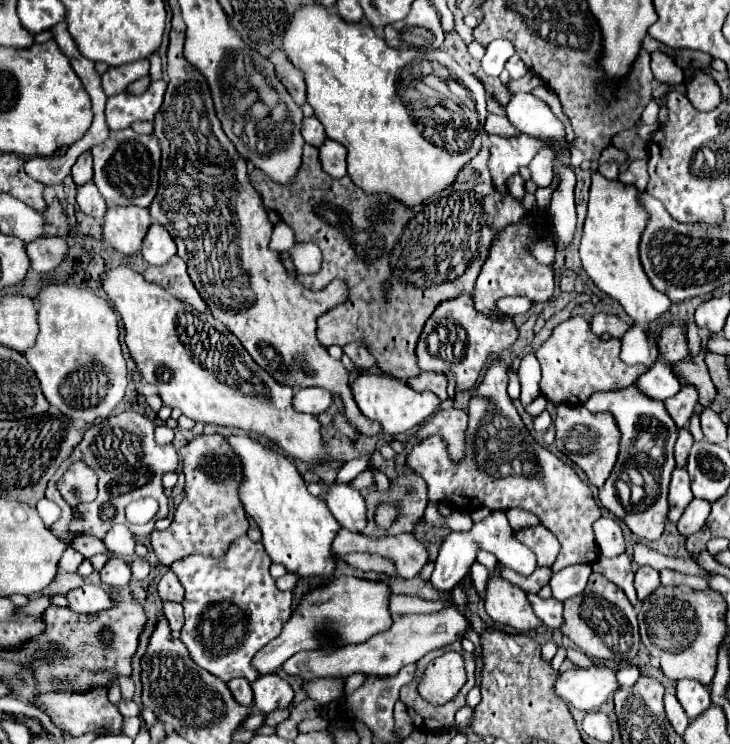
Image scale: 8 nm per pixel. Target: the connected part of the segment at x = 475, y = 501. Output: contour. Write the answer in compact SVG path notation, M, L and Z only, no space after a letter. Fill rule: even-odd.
M494 360L478 390L468 402L468 430L464 460L454 462L448 454L446 442L440 436L430 436L416 444L408 456L408 466L418 472L428 484L428 498L432 502L448 500L454 510L476 510L494 506L518 506L536 514L542 524L556 534L562 550L552 564L552 574L570 564L592 564L598 558L592 524L602 516L592 490L578 474L558 460L552 452L542 448L526 430L508 392L508 364Z

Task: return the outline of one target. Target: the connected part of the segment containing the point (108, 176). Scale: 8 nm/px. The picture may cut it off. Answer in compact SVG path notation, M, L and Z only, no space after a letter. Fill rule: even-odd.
M132 128L110 132L110 136L92 148L94 182L108 206L144 206L148 208L158 190L160 144L154 134L136 134Z

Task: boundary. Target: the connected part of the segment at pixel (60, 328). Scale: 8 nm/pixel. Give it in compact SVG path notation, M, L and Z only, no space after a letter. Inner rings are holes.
M48 284L38 292L38 324L40 332L36 344L26 350L26 360L32 364L46 400L64 412L72 420L84 420L92 424L96 418L108 418L110 412L122 402L126 392L126 360L118 340L118 316L110 304L86 288L68 284Z

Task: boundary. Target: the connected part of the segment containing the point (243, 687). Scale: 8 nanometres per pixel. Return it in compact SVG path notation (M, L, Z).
M230 680L228 682L228 688L232 690L232 694L236 696L236 702L238 704L244 704L244 706L252 706L252 688L248 684L248 680Z

